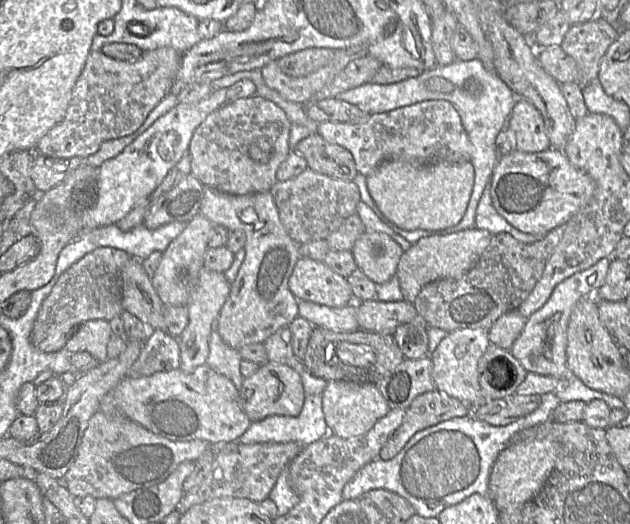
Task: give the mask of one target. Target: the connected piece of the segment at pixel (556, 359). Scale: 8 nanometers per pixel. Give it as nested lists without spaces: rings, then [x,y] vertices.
[[[602,258],[591,267],[564,279],[556,285],[544,305],[527,318],[521,334],[509,350],[527,373],[552,376],[557,379],[565,379],[569,375],[566,342],[570,314],[581,298],[593,296],[603,284],[610,260],[611,258]]]

